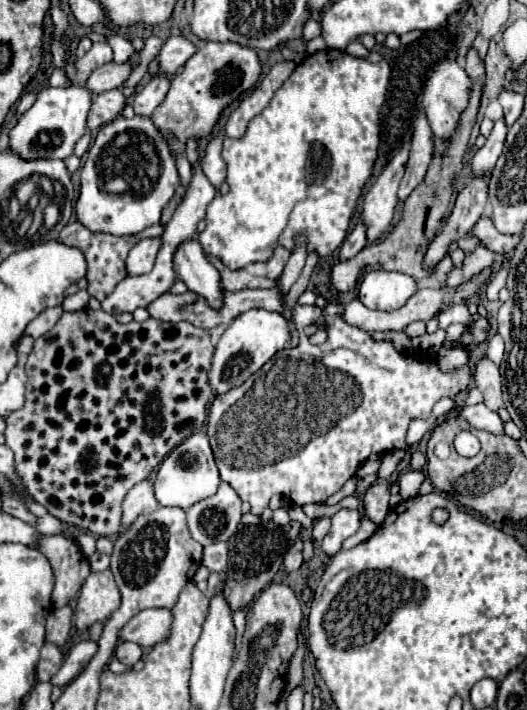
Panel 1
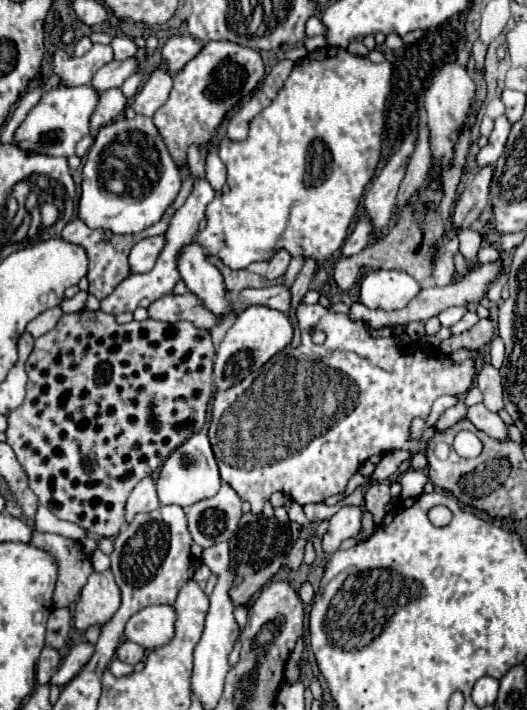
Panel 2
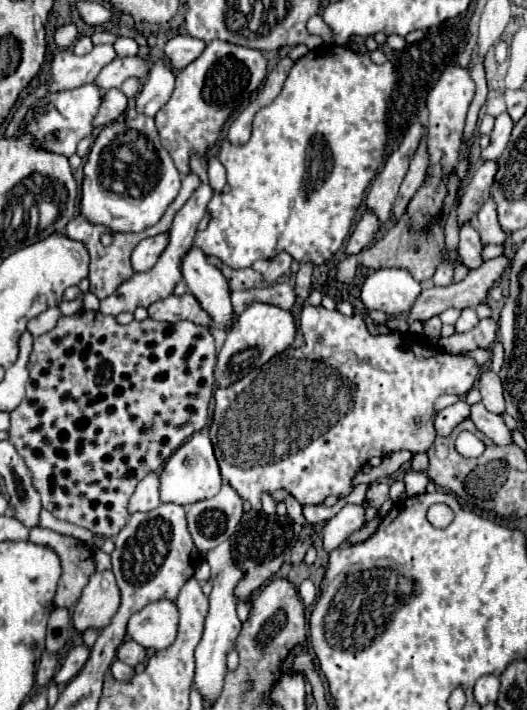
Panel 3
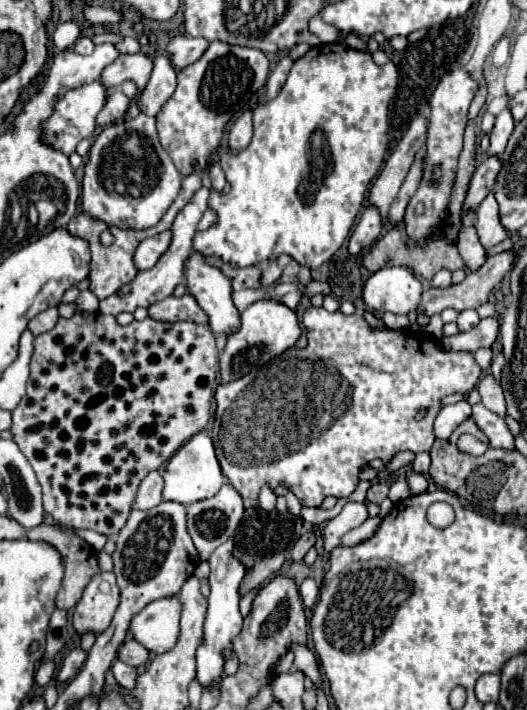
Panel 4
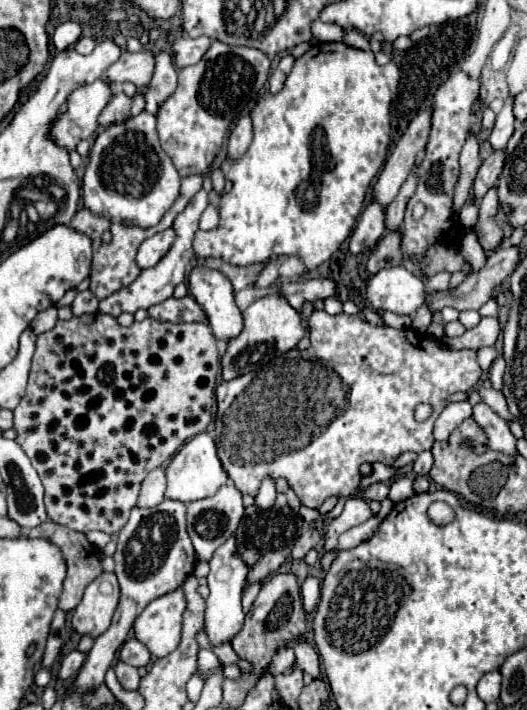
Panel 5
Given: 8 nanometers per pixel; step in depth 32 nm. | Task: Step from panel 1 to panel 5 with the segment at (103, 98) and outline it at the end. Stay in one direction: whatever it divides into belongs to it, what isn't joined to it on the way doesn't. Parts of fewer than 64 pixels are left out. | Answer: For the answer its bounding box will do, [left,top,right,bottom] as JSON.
[98,92,132,126]

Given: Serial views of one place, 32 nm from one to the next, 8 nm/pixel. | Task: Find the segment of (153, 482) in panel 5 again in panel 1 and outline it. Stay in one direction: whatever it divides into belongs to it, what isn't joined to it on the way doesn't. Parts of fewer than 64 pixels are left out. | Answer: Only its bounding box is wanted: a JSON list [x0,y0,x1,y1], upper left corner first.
[122,480,158,526]

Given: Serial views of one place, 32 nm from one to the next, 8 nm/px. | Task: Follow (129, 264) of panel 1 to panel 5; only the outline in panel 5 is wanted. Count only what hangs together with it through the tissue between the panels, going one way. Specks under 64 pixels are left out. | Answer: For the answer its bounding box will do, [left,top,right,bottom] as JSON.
[136,228,176,270]

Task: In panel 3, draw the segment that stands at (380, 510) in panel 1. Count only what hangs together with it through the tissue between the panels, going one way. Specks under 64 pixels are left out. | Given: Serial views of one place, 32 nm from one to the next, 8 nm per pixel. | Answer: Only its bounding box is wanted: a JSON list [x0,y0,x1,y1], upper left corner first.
[366,482,388,508]

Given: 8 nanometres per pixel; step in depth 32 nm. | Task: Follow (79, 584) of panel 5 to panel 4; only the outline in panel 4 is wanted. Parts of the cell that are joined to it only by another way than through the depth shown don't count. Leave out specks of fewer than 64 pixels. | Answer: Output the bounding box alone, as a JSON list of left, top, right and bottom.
[28,524,100,610]

